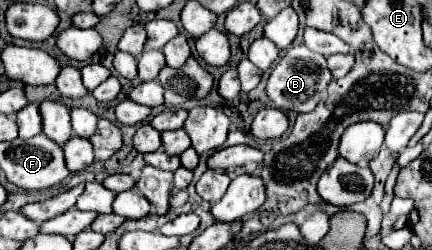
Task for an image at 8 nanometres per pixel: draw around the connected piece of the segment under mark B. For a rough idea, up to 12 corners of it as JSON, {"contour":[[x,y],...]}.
{"contour":[[305,45],[287,49],[265,93],[281,111],[307,113],[331,73]]}

